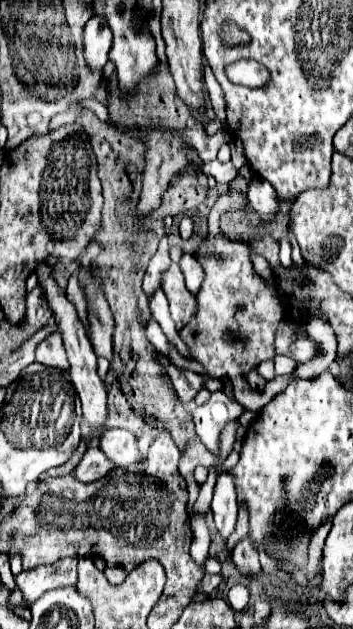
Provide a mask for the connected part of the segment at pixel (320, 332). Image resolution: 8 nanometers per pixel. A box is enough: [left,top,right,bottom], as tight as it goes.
[180,200,336,412]

